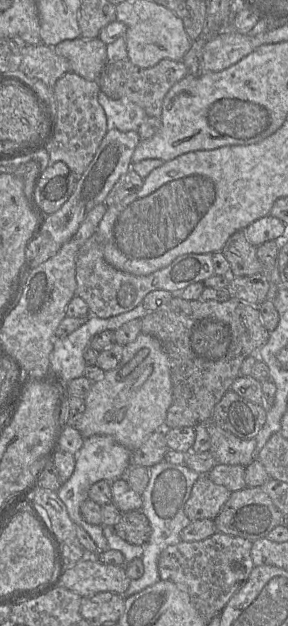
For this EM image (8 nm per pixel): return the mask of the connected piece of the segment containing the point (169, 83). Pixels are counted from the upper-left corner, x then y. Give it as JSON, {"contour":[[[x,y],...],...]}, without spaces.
{"contour":[[[129,59],[107,62],[98,82],[100,89],[114,100],[128,100],[139,105],[149,117],[161,117],[163,101],[168,91],[189,74],[183,61],[164,59],[151,68],[141,68]]]}

